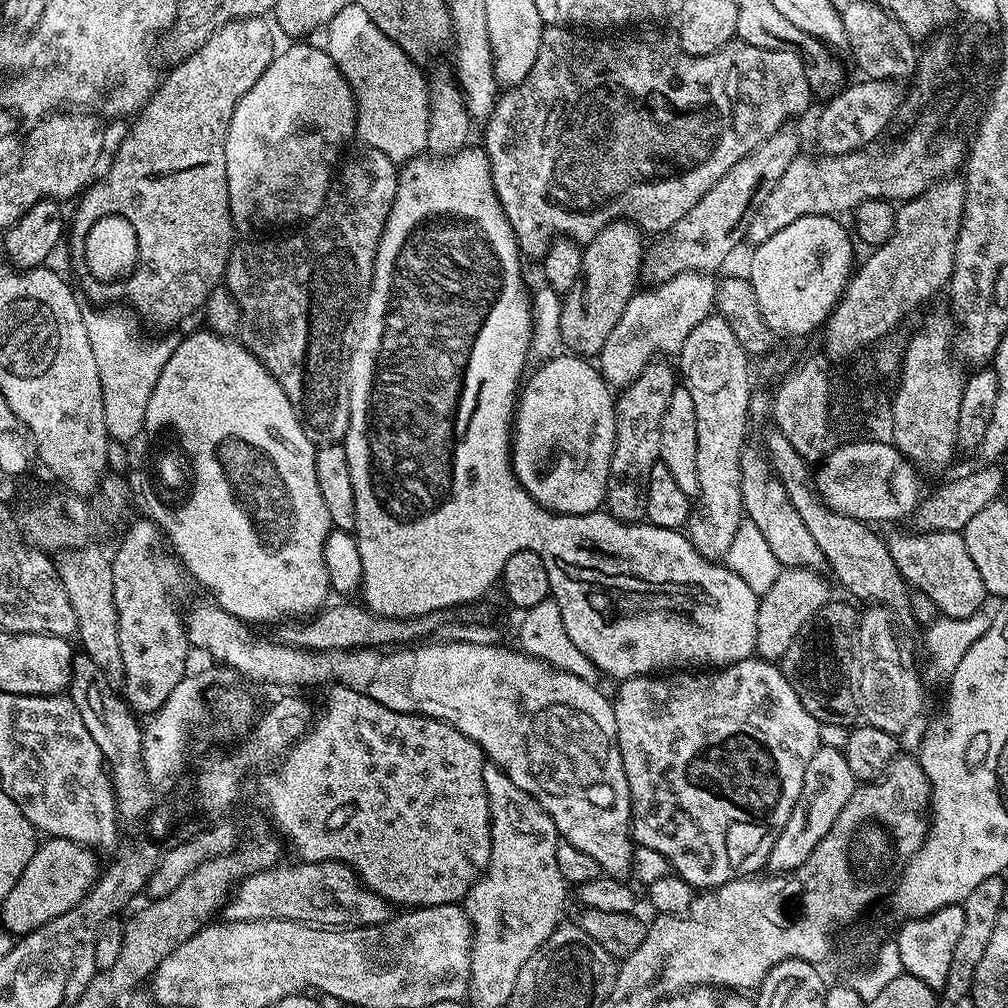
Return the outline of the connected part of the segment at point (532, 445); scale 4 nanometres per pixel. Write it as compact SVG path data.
M557 354L543 361L539 367L532 377L527 377L518 396L514 417L514 439L510 444L512 469L515 470L520 485L543 508L552 512L562 512L566 516L581 516L587 512L595 512L605 503L608 495L608 471L616 441L616 405L613 389L600 375L599 367L582 356Z

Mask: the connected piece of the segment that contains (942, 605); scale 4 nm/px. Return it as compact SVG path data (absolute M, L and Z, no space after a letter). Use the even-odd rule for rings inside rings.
M909 532L886 540L890 558L894 558L894 566L898 566L902 578L915 591L917 588L937 608L937 613L950 618L970 618L981 611L986 601L982 574L978 574L978 566L974 566L970 550L966 550L963 535L958 532Z

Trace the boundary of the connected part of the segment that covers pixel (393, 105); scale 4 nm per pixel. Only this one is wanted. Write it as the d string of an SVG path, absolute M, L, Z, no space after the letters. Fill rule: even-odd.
M349 2L342 10L338 10L338 14L334 14L334 18L327 24L326 33L328 32L328 44L326 43L326 51L328 56L338 66L338 70L346 78L346 82L352 87L352 97L356 100L356 136L364 139L363 143L367 147L374 150L382 150L382 154L386 154L386 158L397 162L407 162L415 160L421 155L428 146L428 85L429 81L424 80L421 69L406 55L400 47L390 38L386 38L386 34L382 34L382 30L378 30L378 26L374 26L374 22L370 22L366 10L362 10L362 6L358 6L355 2Z

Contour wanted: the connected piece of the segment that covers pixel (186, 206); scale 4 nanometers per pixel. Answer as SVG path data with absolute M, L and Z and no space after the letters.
M251 16L245 20L232 20L226 26L222 26L205 44L201 44L194 54L183 57L179 61L177 68L172 73L163 77L162 83L153 94L147 107L143 109L131 121L132 129L128 132L128 137L120 144L120 149L116 152L116 157L112 160L112 165L108 168L108 173L104 177L88 185L79 197L80 205L76 208L76 213L70 216L70 236L72 232L72 268L76 271L76 276L80 279L80 284L84 287L84 292L92 302L127 302L133 309L136 309L149 325L157 324L160 328L168 328L171 324L179 322L183 316L188 316L191 312L199 313L203 309L206 298L210 290L221 287L224 271L228 269L228 259L232 253L234 237L232 228L234 221L230 214L228 205L228 187L226 186L226 134L230 126L230 118L234 114L234 106L262 78L266 66L270 66L274 55L272 48L272 32L268 29L269 21L259 16Z

